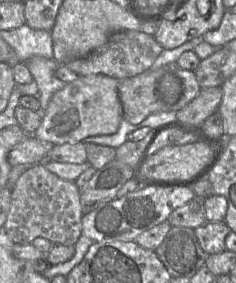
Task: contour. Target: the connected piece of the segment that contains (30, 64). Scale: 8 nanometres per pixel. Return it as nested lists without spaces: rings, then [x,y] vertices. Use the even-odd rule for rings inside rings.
[[[36,55],[27,59],[25,64],[39,89],[40,106],[39,110],[34,112],[38,112],[43,118],[51,97],[55,92],[63,89],[66,83],[56,77],[55,73],[59,64],[54,58],[47,59]]]

